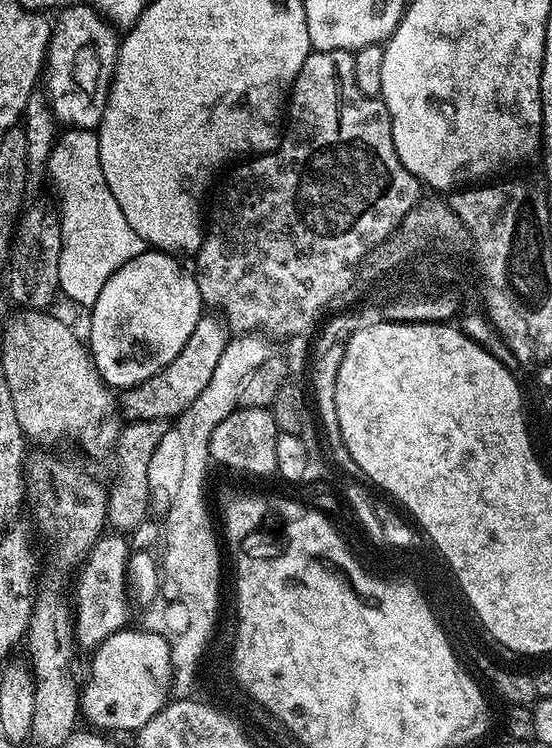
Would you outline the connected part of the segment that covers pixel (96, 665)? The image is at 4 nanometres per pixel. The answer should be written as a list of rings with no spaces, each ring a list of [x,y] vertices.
[[[133,626],[110,634],[91,653],[92,673],[82,684],[79,709],[89,716],[97,729],[118,728],[122,732],[139,732],[154,714],[169,703],[173,691],[170,646],[158,632],[139,632]]]

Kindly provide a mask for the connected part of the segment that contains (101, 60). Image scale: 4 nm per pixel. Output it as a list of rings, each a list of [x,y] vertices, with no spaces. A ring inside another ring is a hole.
[[[91,3],[62,8],[59,9],[60,17],[54,20],[52,38],[48,42],[46,95],[52,105],[52,113],[61,125],[96,130],[106,110],[108,85],[112,82],[116,53],[120,51],[118,32]]]

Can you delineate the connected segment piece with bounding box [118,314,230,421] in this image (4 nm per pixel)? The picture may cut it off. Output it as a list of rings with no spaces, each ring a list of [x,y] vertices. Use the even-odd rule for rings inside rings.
[[[201,315],[198,326],[194,326],[194,334],[186,342],[186,346],[158,374],[151,376],[146,382],[136,384],[132,388],[123,389],[118,404],[123,415],[129,421],[134,420],[163,420],[175,418],[186,411],[206,390],[206,382],[214,378],[214,366],[218,366],[218,358],[222,358],[222,350],[226,350],[230,339],[229,329],[219,316]]]

